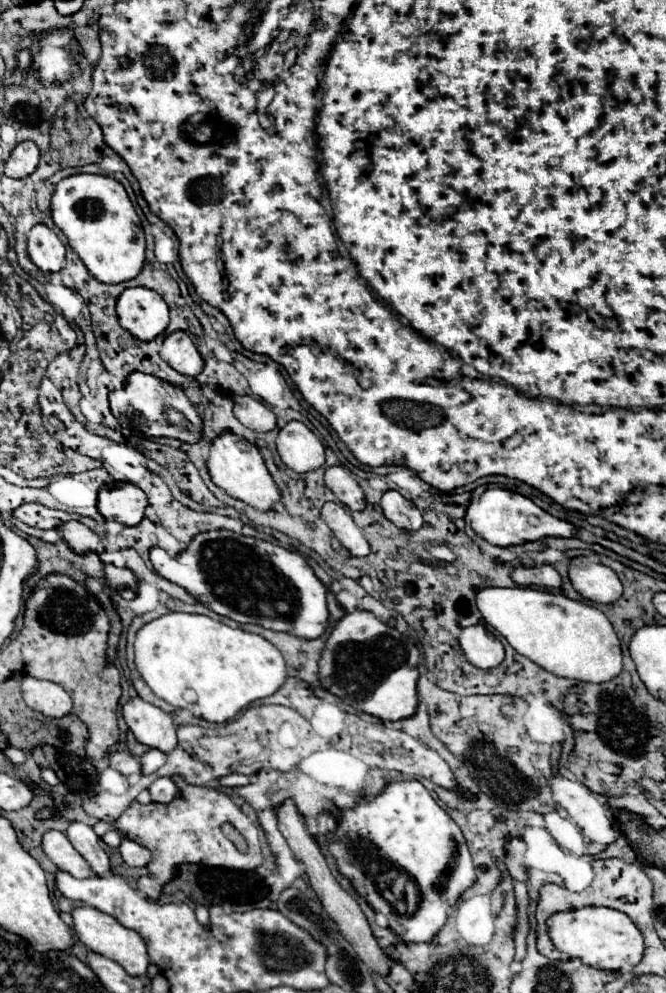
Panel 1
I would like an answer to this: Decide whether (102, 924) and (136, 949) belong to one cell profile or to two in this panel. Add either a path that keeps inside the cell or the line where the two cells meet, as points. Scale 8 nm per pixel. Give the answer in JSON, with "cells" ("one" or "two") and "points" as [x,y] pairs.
{"cells":"one","points":[[116,939]]}

